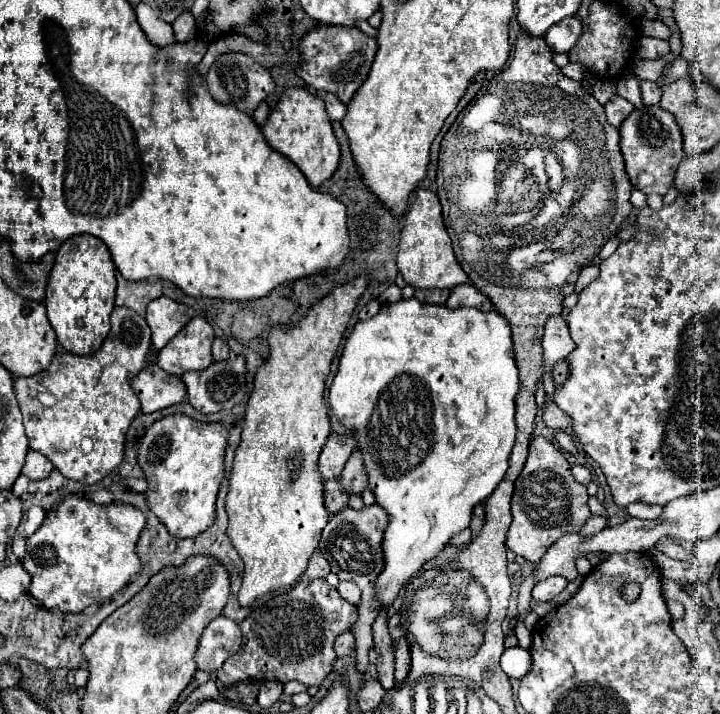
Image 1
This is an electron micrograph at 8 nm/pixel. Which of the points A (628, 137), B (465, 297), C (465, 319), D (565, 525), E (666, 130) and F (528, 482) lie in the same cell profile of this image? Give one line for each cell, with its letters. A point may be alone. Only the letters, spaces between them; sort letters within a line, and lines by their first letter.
A E
B
C
D F

